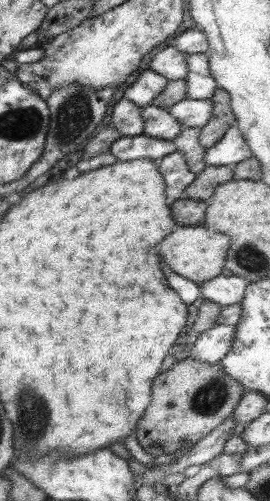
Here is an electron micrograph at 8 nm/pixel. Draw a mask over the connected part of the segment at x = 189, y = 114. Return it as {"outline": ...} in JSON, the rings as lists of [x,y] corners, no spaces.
{"outline":[[[185,98],[171,107],[167,107],[170,115],[179,121],[183,128],[201,128],[211,119],[213,104],[210,99]]]}

